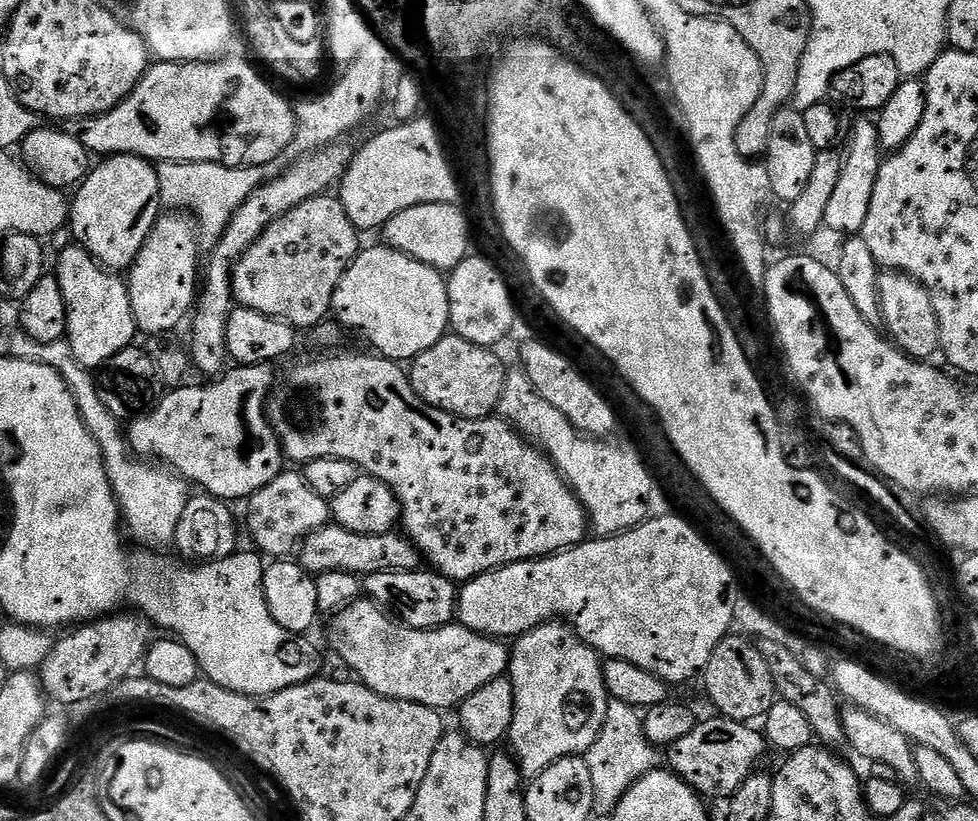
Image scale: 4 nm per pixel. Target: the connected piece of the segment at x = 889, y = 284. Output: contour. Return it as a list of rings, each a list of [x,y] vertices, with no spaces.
[[[891,270],[881,275],[880,314],[883,327],[888,327],[887,335],[905,356],[928,362],[933,359],[932,355],[940,352],[940,331],[938,318],[934,314],[934,302],[923,284],[919,284],[912,277]]]

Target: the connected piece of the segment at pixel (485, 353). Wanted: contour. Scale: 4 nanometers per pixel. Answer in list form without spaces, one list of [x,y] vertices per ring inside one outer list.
[[[445,334],[430,350],[422,350],[422,354],[412,359],[410,379],[422,402],[464,420],[486,420],[499,409],[508,377],[496,354],[493,349],[466,342],[461,336]]]

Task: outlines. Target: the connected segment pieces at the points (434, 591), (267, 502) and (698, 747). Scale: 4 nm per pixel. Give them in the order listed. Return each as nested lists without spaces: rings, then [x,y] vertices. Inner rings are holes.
[[[435,570],[414,572],[383,572],[363,577],[362,588],[367,599],[384,612],[391,614],[406,627],[443,628],[457,619],[458,588],[451,580]]]
[[[299,471],[281,472],[274,482],[262,486],[246,501],[248,507],[248,532],[265,557],[288,558],[297,551],[298,545],[303,542],[311,532],[323,528],[330,520],[330,504],[305,482]]]
[[[722,715],[715,719],[701,719],[690,734],[678,738],[678,742],[666,749],[667,767],[701,797],[711,799],[732,797],[738,786],[761,767],[760,759],[766,749],[764,734],[759,727],[743,720],[727,720]]]

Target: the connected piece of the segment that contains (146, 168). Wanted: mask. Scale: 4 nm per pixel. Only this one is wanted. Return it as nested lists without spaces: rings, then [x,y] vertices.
[[[110,156],[101,159],[75,189],[70,200],[70,223],[75,243],[85,248],[99,264],[109,270],[128,270],[138,258],[146,238],[150,238],[162,215],[157,165],[141,156]]]

